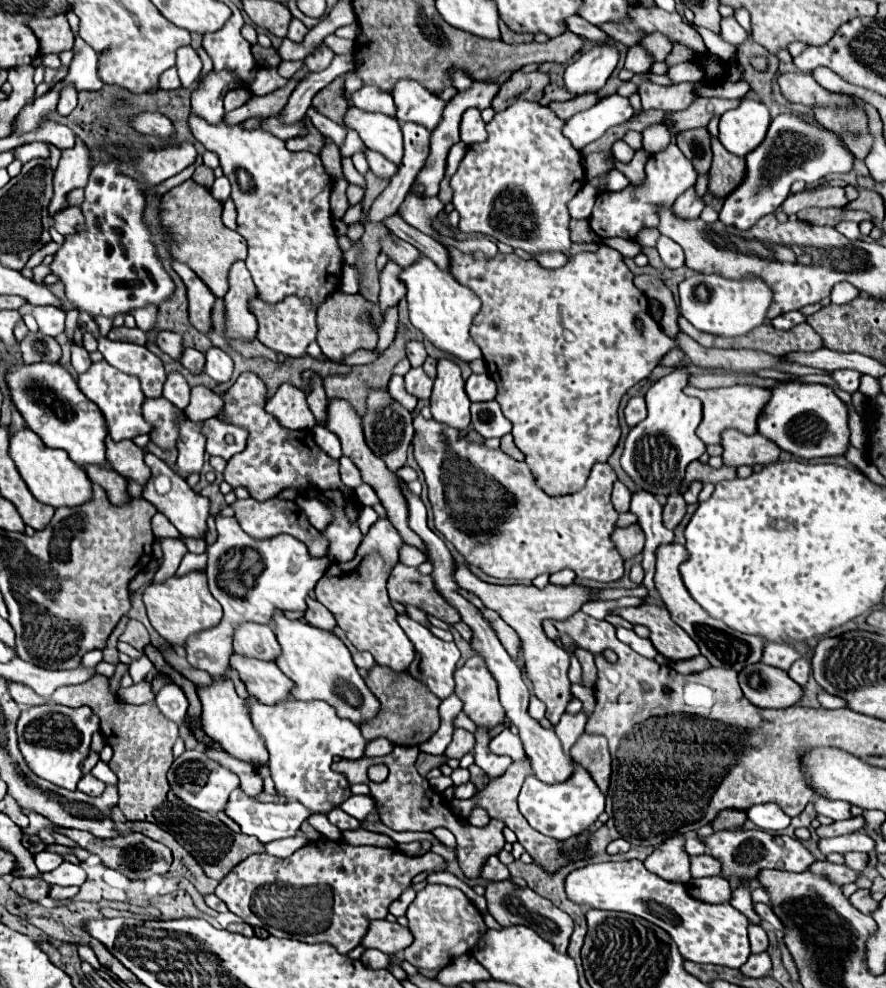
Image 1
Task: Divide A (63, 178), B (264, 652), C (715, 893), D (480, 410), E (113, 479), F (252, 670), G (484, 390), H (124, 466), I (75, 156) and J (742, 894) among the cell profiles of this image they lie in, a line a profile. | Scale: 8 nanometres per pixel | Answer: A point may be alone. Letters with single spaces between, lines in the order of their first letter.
A I
B
C
D
E
F
G
H
J

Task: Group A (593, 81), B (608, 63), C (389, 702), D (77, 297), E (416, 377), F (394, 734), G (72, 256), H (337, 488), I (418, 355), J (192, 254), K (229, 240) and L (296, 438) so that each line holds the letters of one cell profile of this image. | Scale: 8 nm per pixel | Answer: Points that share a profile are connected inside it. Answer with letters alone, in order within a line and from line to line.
A B
C F
D G
E
H L
I
J K

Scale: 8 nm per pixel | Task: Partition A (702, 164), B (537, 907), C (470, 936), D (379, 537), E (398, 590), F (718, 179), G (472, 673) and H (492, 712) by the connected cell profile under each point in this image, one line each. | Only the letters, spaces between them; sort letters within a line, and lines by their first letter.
A
B
C
D
E
F
G H

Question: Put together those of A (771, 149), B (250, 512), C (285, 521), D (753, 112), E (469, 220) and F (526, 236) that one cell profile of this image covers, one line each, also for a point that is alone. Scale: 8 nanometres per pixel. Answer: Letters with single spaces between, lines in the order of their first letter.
A
B C
D
E F

